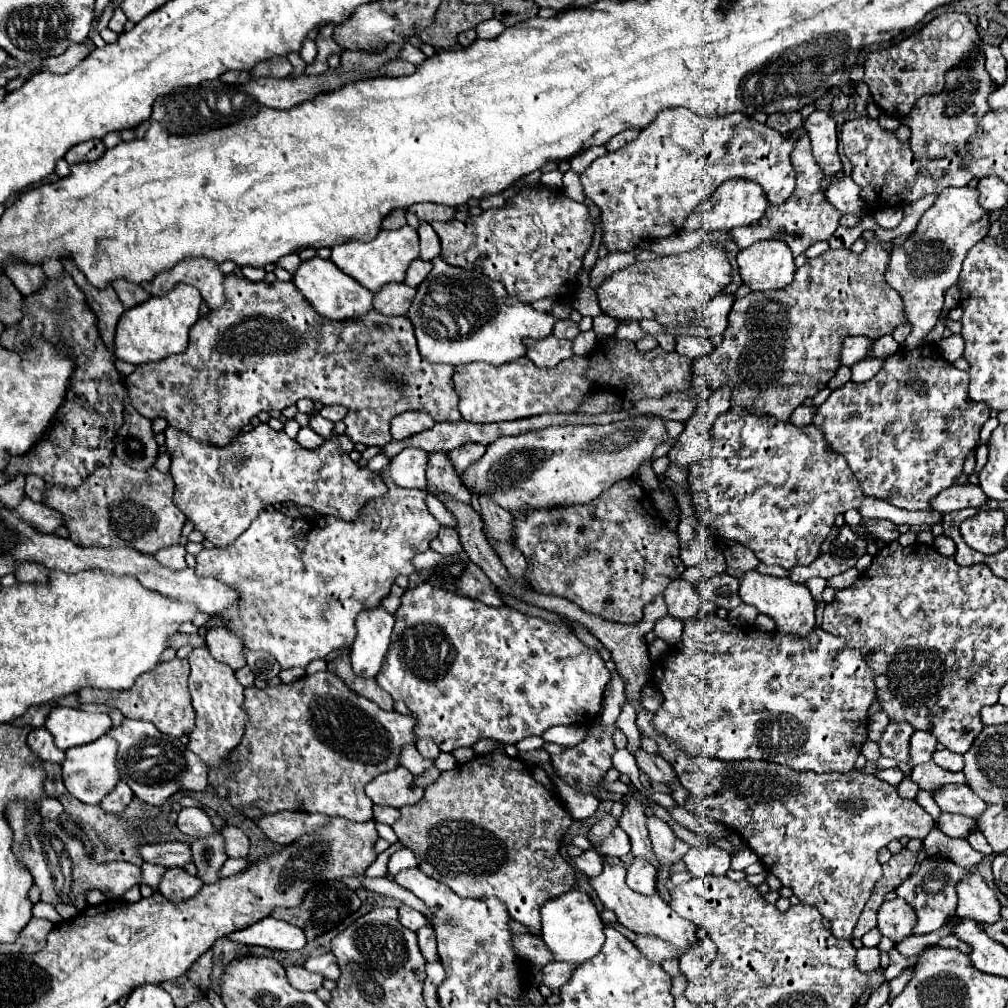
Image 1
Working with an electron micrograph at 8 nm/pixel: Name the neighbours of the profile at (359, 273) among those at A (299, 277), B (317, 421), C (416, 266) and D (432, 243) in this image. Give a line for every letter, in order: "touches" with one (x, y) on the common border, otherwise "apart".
A: touches (350, 276)
B: apart
C: touches (408, 268)
D: touches (419, 242)

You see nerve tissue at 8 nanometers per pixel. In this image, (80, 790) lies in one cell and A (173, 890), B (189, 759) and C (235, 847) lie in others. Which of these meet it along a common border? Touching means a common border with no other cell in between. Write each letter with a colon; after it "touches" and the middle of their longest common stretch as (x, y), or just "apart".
A: apart
B: touches (116, 755)
C: apart

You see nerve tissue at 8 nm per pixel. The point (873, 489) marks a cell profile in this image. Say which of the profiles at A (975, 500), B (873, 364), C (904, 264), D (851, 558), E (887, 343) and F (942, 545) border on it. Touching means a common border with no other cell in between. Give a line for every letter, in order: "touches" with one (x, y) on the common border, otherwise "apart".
A: touches (938, 494)
B: touches (872, 376)
C: touches (912, 348)
D: apart
E: touches (893, 353)
F: apart

